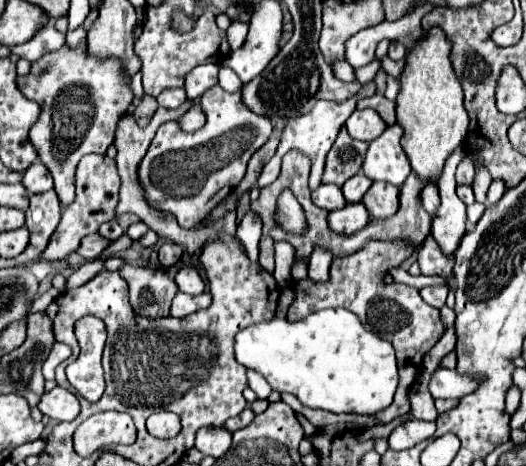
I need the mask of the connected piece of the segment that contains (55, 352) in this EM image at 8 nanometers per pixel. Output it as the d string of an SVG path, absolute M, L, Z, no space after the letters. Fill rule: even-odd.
M60 342L52 344L52 350L50 350L48 358L46 358L46 360L44 360L44 364L42 364L44 378L46 378L46 380L54 380L54 370L56 370L56 366L58 366L60 362L68 360L68 358L70 358L70 354L72 354L70 346L60 344Z

